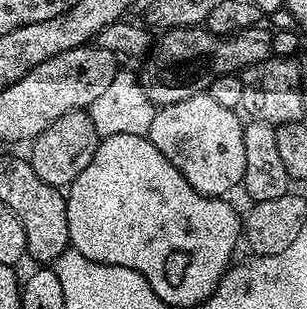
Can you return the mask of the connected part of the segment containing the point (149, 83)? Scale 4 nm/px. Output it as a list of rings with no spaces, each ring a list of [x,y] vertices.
[[[266,26],[243,27],[229,35],[214,35],[202,27],[178,27],[162,32],[142,60],[141,82],[156,108],[185,101],[185,97],[206,92],[210,80],[241,73],[246,67],[272,58],[271,31]]]

